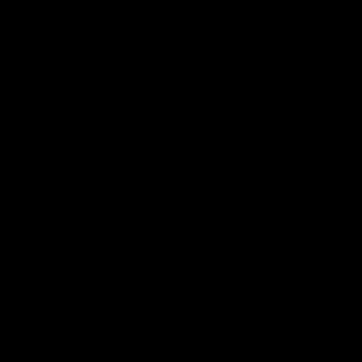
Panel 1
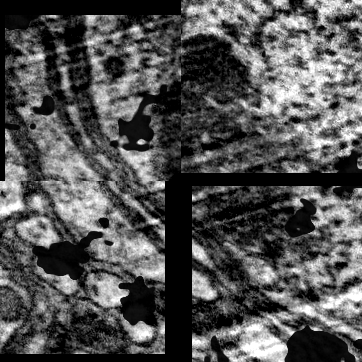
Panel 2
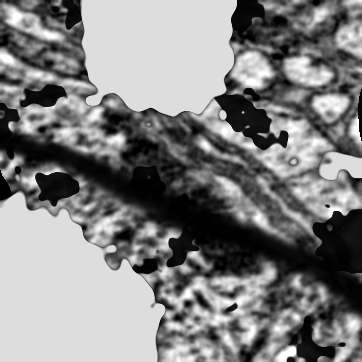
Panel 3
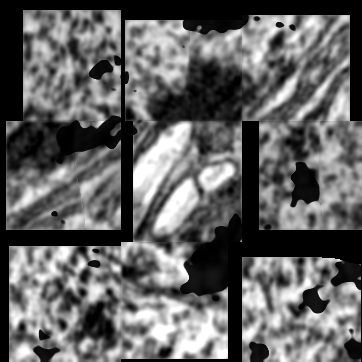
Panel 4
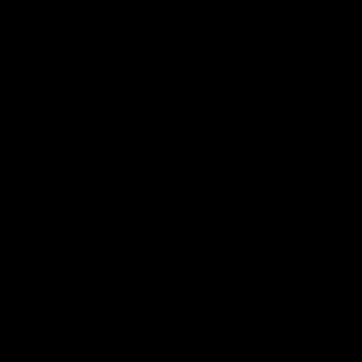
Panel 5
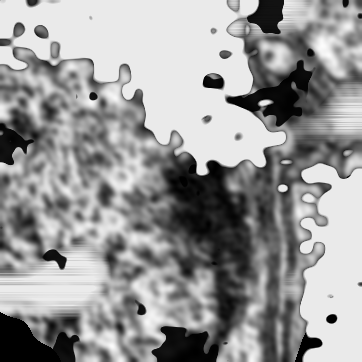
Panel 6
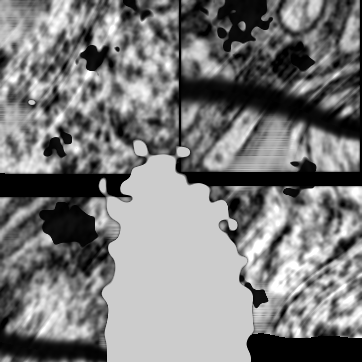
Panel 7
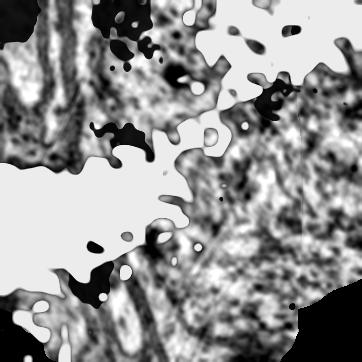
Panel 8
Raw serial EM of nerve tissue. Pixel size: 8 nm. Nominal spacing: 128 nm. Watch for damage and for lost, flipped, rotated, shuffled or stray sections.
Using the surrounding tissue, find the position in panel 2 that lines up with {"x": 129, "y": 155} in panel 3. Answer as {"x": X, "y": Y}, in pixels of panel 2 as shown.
{"x": 252, "y": 233}

